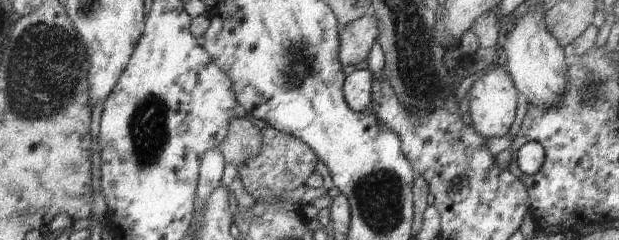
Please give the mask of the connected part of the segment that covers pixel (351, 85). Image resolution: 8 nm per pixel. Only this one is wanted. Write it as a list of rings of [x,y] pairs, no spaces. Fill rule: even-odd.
[[[354,70],[342,84],[345,102],[355,112],[365,111],[372,104],[372,71]]]

